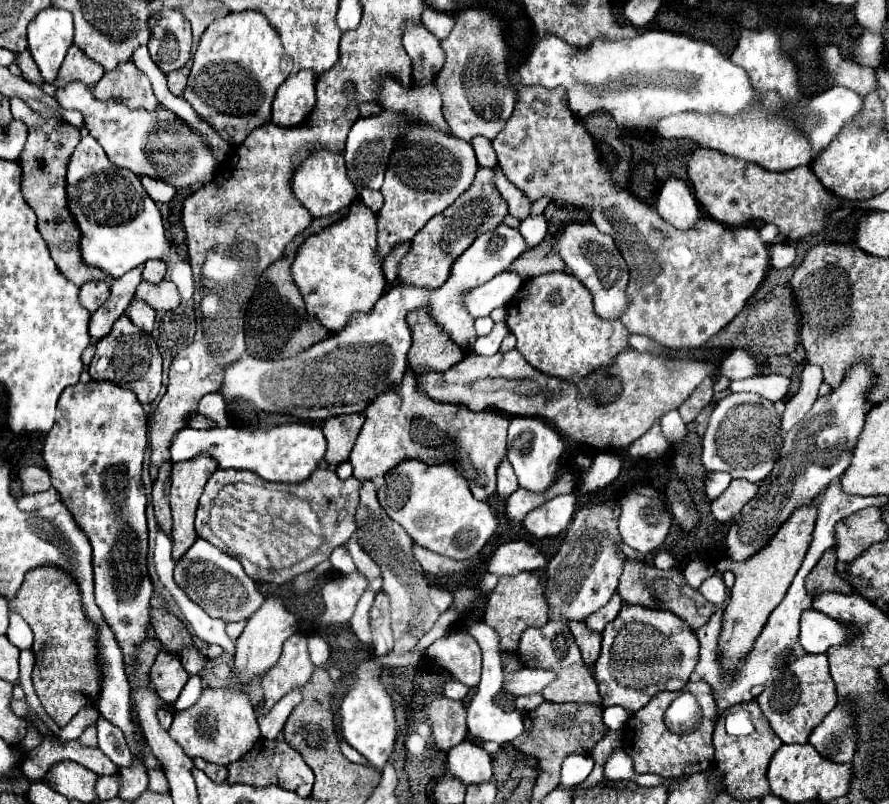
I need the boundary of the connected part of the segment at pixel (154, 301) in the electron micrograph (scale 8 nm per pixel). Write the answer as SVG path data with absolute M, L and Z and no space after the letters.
M142 281L138 285L134 299L146 301L156 311L172 311L180 305L180 295L178 295L178 289L172 281L160 281L156 285Z

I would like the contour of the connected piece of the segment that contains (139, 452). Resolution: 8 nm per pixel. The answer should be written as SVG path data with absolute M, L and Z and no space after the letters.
M90 381L86 387L68 387L60 395L56 407L56 423L46 435L44 461L52 477L54 489L60 493L62 503L74 515L78 527L88 535L94 549L94 585L96 603L104 613L106 623L112 627L122 653L126 671L134 661L136 645L148 637L150 613L148 603L152 597L152 583L146 569L148 529L146 529L146 493L142 487L142 461L146 451L146 411L136 395L108 381Z

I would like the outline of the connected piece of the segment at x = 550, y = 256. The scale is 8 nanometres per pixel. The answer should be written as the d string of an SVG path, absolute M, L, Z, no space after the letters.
M542 241L538 247L528 249L510 265L510 269L518 271L524 279L550 271L568 271L568 267L564 267L560 253L556 253L552 241Z

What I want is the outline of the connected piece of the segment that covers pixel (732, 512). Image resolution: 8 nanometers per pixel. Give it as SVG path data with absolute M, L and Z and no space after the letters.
M732 479L728 489L716 501L712 501L712 515L722 523L730 521L756 495L756 489L760 489L760 483Z

